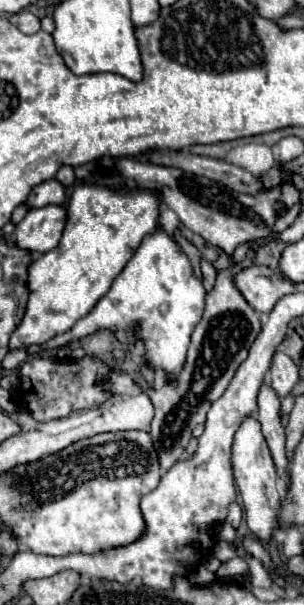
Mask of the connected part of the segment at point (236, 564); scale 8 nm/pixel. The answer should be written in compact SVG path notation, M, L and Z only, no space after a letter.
M237 556L227 562L224 562L216 572L218 578L232 578L237 575L243 575L249 572L248 564L242 556Z

